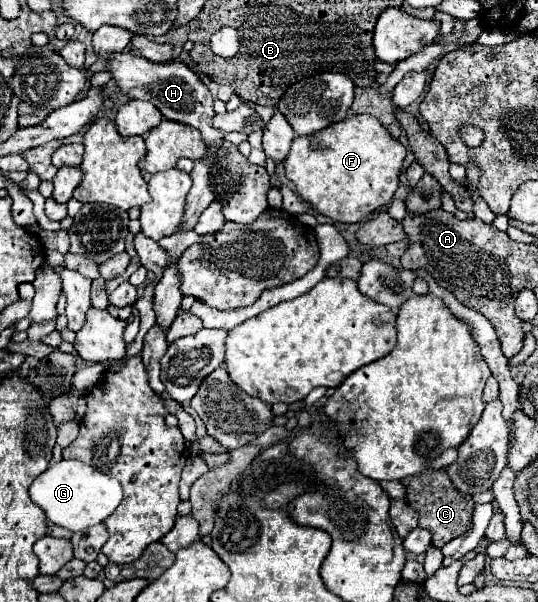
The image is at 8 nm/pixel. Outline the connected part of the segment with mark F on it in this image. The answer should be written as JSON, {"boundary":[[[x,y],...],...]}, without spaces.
{"boundary":[[[354,114],[342,122],[336,122],[322,132],[312,136],[296,136],[290,148],[288,158],[284,160],[286,176],[296,184],[296,190],[302,200],[306,200],[320,214],[336,220],[336,222],[360,222],[362,218],[374,214],[378,208],[388,204],[398,188],[398,176],[402,170],[402,162],[406,156],[406,148],[390,136],[390,132],[374,120],[370,114]]]}

